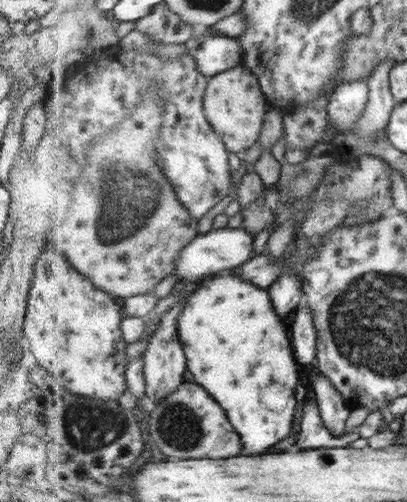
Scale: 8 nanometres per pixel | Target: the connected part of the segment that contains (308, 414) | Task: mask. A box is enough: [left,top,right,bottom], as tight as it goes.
[296,398,360,449]

